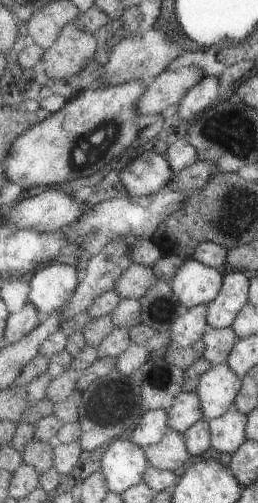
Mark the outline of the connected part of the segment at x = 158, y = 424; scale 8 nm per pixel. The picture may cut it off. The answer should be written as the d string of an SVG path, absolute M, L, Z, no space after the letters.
M145 410L130 433L130 441L141 448L155 444L169 430L166 418L164 410Z

